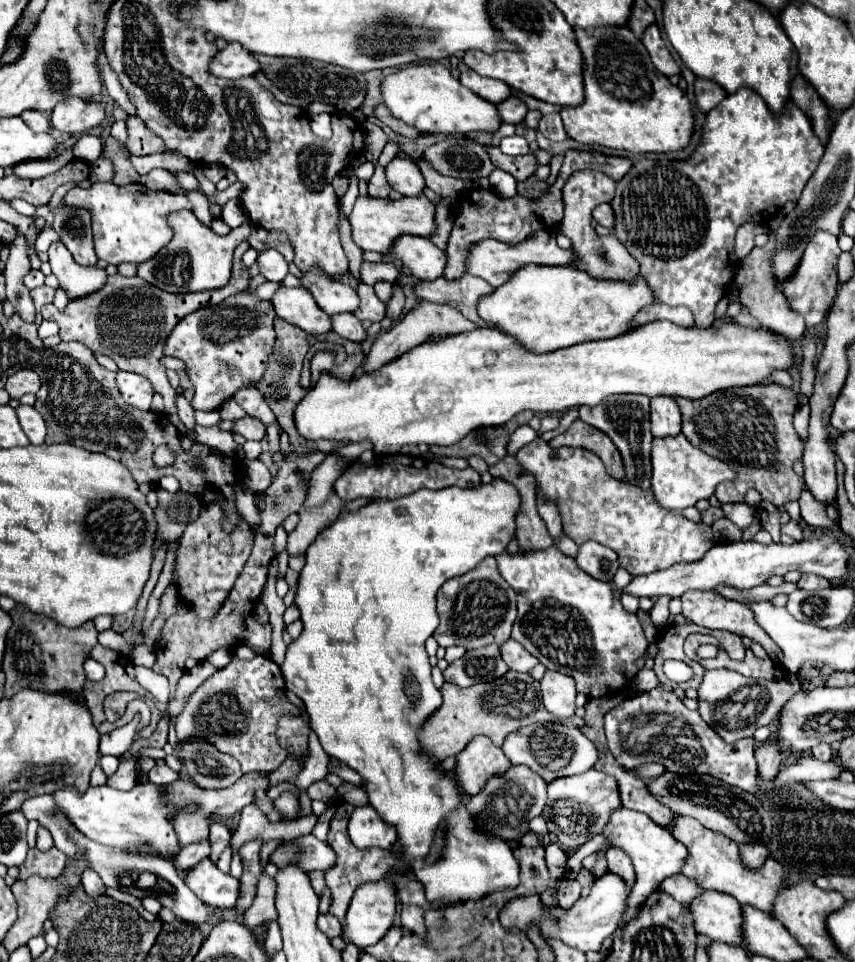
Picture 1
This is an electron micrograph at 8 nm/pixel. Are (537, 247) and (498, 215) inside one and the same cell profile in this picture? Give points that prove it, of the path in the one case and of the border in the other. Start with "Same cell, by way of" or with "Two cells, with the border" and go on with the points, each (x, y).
Two cells, with the border (465, 259), (467, 247), (475, 244), (475, 241), (493, 238), (508, 244), (521, 244), (531, 239), (539, 231), (556, 231)

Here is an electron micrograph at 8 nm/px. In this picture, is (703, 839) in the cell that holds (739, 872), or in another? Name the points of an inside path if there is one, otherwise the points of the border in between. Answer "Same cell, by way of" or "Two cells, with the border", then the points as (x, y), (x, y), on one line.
Same cell, by way of (719, 857)

